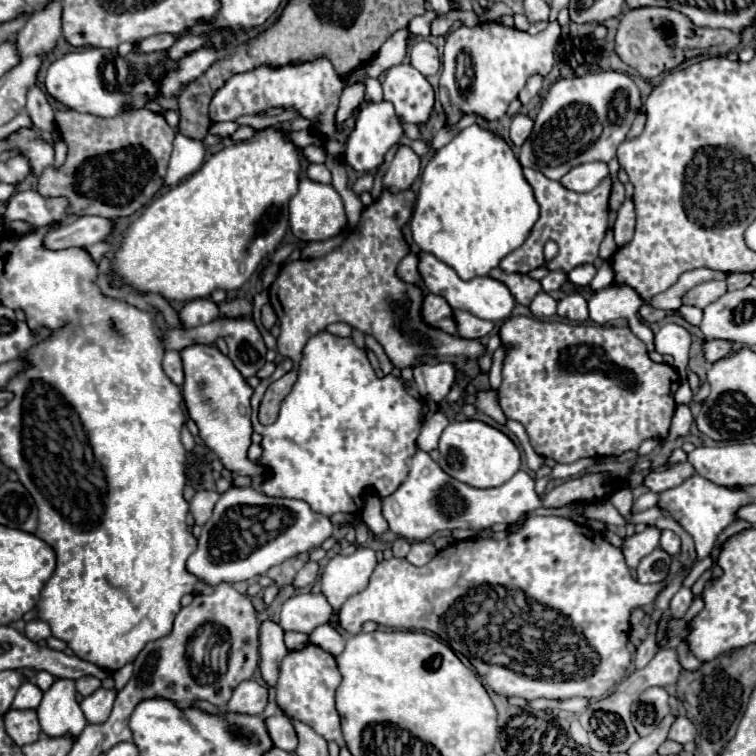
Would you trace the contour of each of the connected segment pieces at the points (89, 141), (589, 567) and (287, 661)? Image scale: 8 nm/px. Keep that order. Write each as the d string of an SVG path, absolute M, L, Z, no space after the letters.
M57 108L55 128L59 130L63 142L67 144L67 160L59 170L47 168L39 176L39 192L47 198L51 196L67 198L69 214L103 216L109 220L131 216L137 210L141 210L163 188L163 178L165 178L165 170L169 164L169 156L173 150L173 138L175 138L175 130L165 122L165 116L145 108L145 110L127 112L123 116L105 120L105 118L91 116L91 114L75 112L71 108Z
M527 516L507 538L469 538L439 550L425 566L413 566L405 558L381 560L369 586L353 594L339 610L341 626L359 634L361 624L371 620L397 630L429 630L461 652L477 674L501 696L535 698L599 698L615 688L631 664L627 650L631 610L651 604L681 564L673 560L671 574L659 584L641 584L631 576L625 556L603 534L559 516Z
M309 644L301 650L291 650L283 658L279 668L279 680L275 686L275 702L283 714L307 724L325 740L333 740L339 746L345 746L339 726L339 714L335 710L335 690L339 684L341 684L341 674L337 670L335 658L323 648Z

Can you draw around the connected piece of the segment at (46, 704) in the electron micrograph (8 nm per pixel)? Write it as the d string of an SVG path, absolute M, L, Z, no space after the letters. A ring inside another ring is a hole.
M61 678L45 694L37 708L41 730L51 738L79 738L87 720L79 708L75 682Z

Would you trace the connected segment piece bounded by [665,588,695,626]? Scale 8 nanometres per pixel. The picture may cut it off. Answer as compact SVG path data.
M681 588L681 590L673 596L673 600L671 600L669 616L667 616L665 626L669 626L669 622L671 622L671 620L681 620L681 618L685 616L687 608L691 606L693 598L695 598L695 594L693 594L693 590L691 590L691 588Z

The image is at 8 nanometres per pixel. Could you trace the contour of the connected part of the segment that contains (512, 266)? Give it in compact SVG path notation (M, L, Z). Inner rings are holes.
M525 168L523 174L535 192L535 198L541 206L541 216L535 222L533 232L525 240L525 244L519 246L517 250L513 250L511 254L507 254L501 260L499 268L507 274L513 274L513 272L529 274L531 270L541 268L541 266L545 266L547 270L571 272L573 268L577 268L581 264L593 264L597 260L599 244L607 232L607 212L609 212L607 200L609 200L609 192L611 192L611 178L605 178L591 192L579 194L579 192L567 190L561 182L547 180L541 172L535 172L531 168ZM547 240L553 240L559 246L559 252L551 262L547 262L543 256L543 246Z

